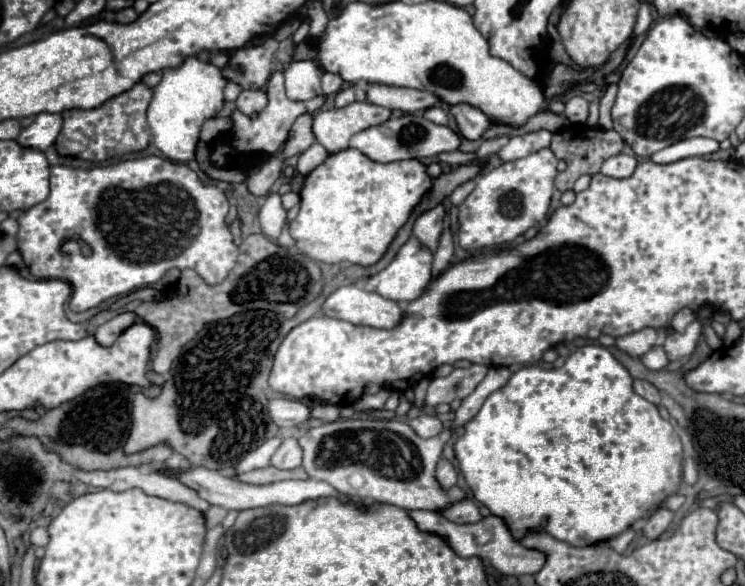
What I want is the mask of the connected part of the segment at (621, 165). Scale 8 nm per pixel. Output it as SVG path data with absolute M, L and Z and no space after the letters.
M617 154L617 156L611 156L611 158L607 158L603 162L601 174L611 176L611 178L629 178L635 172L635 166L637 166L637 158L635 156Z

